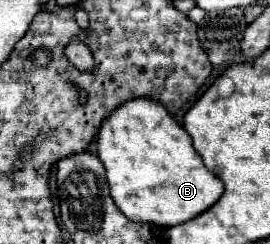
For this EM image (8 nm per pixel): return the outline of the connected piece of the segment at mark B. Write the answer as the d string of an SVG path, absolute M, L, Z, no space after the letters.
M147 98L125 102L103 122L97 150L107 170L111 198L135 222L167 228L183 224L209 210L225 190L223 182L205 168L185 128L161 104Z

